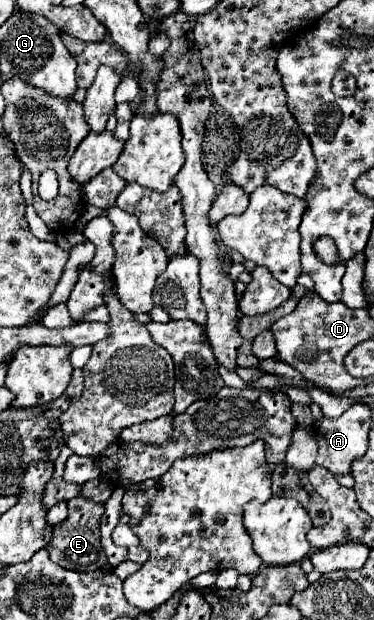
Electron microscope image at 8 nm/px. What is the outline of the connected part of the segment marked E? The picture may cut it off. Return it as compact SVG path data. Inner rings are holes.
M74 497L68 501L68 519L54 527L54 537L46 551L54 563L66 569L80 569L80 571L98 571L108 565L106 553L100 545L100 517L104 513L102 503L94 503L84 497Z

